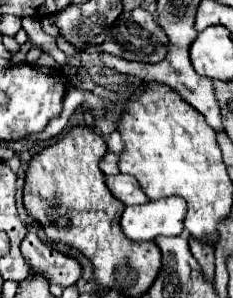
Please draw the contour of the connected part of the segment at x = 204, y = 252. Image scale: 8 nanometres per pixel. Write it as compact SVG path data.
M189 237L189 247L191 247L193 257L195 257L197 263L201 265L203 277L205 277L205 279L213 279L213 245Z

